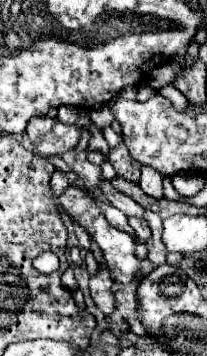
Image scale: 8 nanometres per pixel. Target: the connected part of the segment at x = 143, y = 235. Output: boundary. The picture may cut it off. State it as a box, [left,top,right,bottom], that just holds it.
[129,216,151,242]

